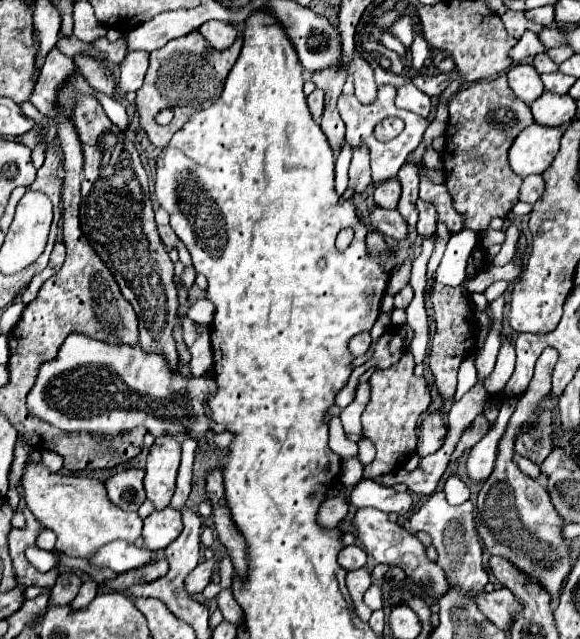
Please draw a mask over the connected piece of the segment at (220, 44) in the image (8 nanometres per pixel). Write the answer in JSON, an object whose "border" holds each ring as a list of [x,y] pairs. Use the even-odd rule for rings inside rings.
{"border":[[[208,20],[198,30],[214,48],[230,48],[230,44],[234,44],[238,36],[238,30],[234,24],[220,22],[220,20]]]}

